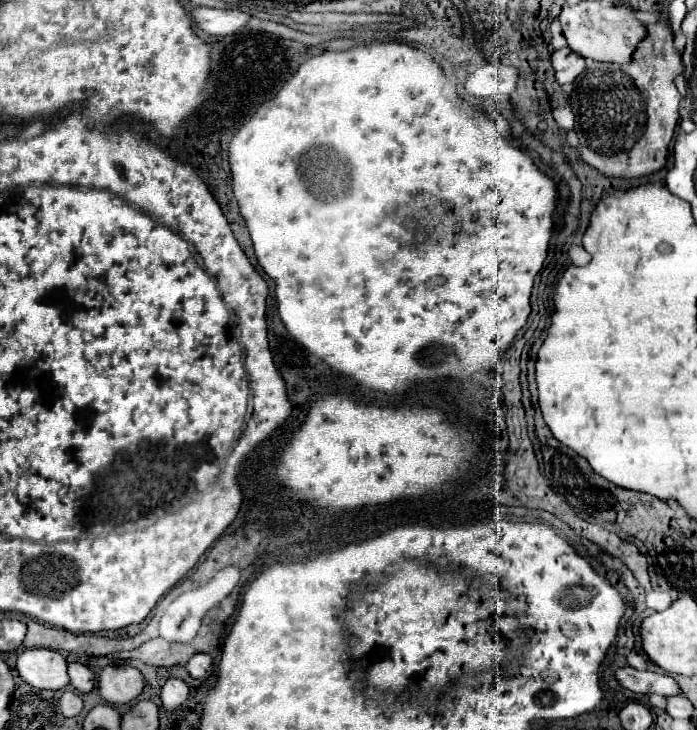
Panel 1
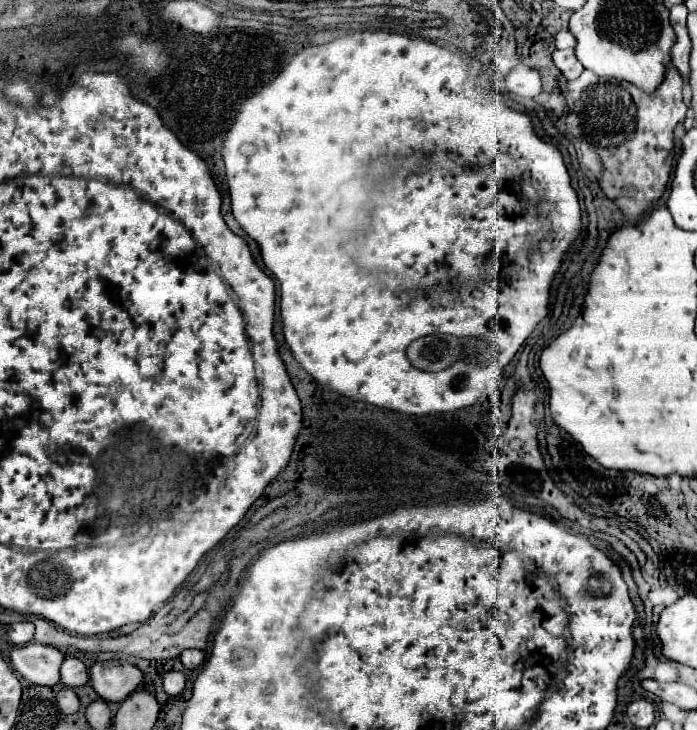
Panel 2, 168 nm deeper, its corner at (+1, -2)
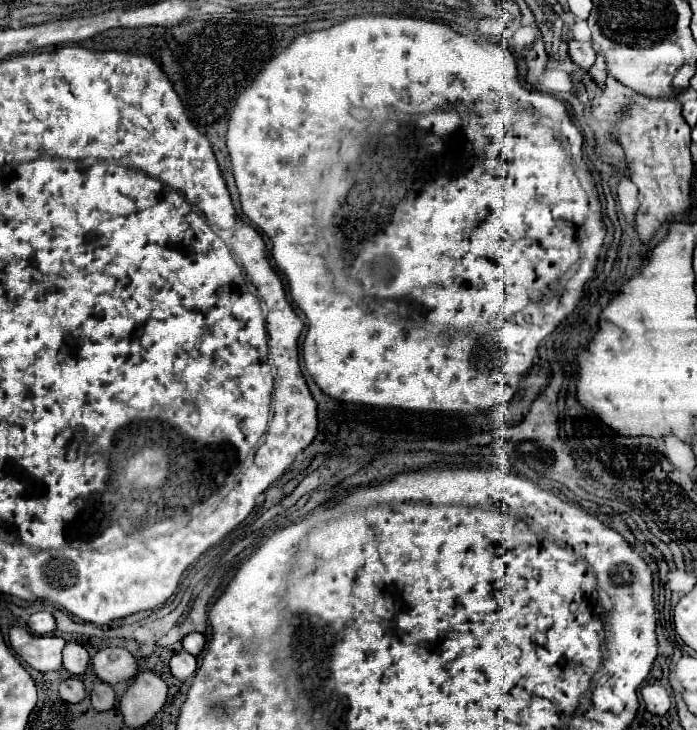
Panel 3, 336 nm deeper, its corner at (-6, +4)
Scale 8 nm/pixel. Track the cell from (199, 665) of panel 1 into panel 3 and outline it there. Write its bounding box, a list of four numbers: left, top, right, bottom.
[183,633,205,655]

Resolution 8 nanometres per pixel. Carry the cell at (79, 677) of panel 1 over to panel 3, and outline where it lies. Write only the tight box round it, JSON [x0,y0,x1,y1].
[63,641,89,675]

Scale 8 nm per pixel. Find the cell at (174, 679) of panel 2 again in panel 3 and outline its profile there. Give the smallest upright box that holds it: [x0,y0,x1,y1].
[171,651,197,681]

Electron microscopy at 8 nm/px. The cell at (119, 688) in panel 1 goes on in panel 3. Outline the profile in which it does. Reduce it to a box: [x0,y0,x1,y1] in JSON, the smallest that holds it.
[91,647,137,685]

